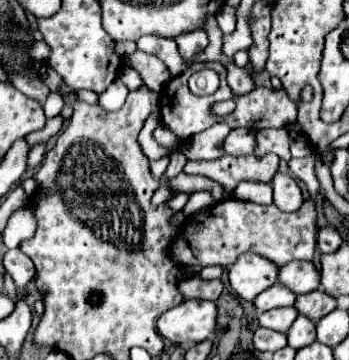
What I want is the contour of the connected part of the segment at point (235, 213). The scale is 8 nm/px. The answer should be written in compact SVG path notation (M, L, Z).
M315 155L304 158L291 158L288 166L294 176L303 181L311 196L302 203L298 211L284 213L276 209L276 205L256 205L252 201L240 201L228 197L224 201L214 203L212 207L198 211L186 217L178 235L172 239L168 253L170 259L180 267L184 277L196 277L200 269L208 265L218 265L228 269L240 253L256 253L264 259L270 259L278 267L290 261L312 261L316 249L316 233L318 233L318 213L316 213L316 195L320 183L315 174Z

